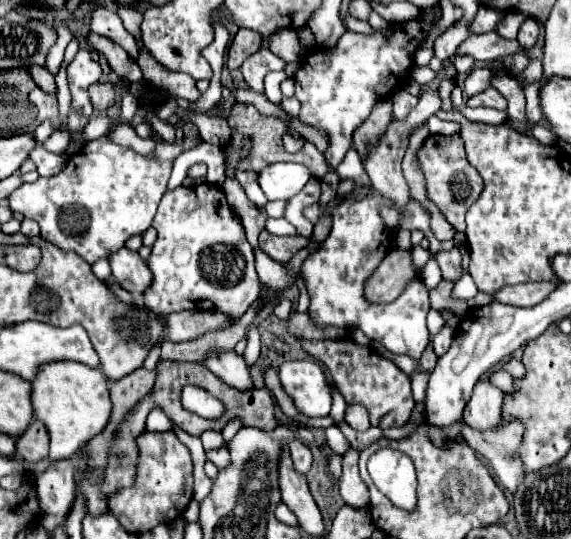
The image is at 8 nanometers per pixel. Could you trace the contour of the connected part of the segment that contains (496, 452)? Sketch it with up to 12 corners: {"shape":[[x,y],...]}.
{"shape":[[464,422],[462,440],[492,464],[510,492],[526,474],[516,454],[524,428],[478,432]]}

